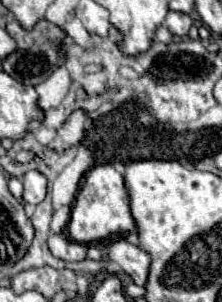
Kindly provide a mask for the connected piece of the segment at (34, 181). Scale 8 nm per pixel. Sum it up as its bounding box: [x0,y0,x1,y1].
[24,170,48,204]

